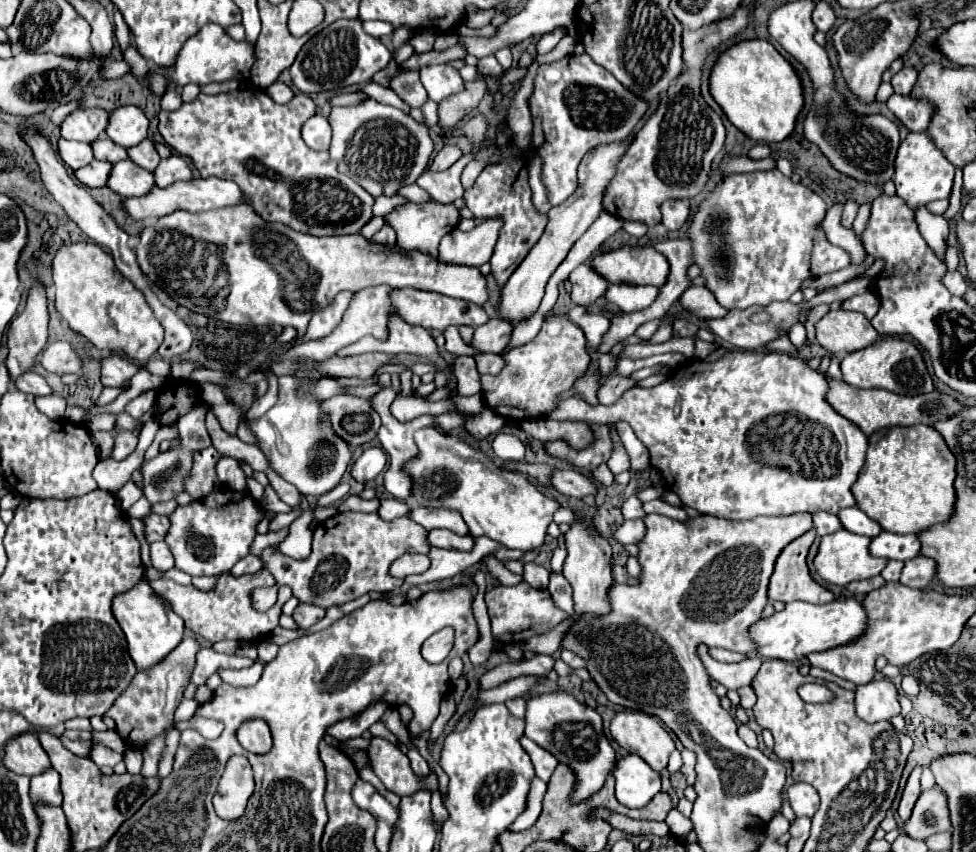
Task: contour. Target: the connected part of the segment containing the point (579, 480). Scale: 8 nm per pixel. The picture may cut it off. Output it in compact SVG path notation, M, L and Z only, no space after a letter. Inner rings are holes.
M556 470L552 474L552 484L558 492L574 498L584 498L584 496L596 496L598 488L592 478L586 474L580 474L576 470Z

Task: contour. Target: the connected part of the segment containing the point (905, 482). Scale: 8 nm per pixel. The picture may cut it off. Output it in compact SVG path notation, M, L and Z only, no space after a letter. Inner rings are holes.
M892 426L882 428L870 436L870 446L866 454L866 464L862 466L858 480L852 486L852 494L856 496L858 508L864 510L872 520L876 520L884 530L896 534L920 534L936 524L944 524L954 514L956 492L954 492L954 478L956 478L956 458L942 440L942 434L932 426Z

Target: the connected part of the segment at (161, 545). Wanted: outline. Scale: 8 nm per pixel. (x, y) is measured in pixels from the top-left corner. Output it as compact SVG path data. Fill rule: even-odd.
M154 542L154 544L150 544L150 552L152 552L152 566L156 570L166 572L166 570L174 568L172 552L170 552L170 548L168 548L166 542Z

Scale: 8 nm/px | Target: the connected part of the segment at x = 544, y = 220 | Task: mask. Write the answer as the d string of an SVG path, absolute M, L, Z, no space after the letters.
M520 156L520 158L510 158L506 162L486 166L476 178L474 186L466 190L464 200L466 200L468 210L478 214L480 218L502 220L498 242L490 258L490 266L492 266L492 274L498 280L498 284L506 284L506 280L520 266L520 262L526 258L530 248L540 240L548 224L548 216L540 214L532 204L532 188L528 184L528 160Z

